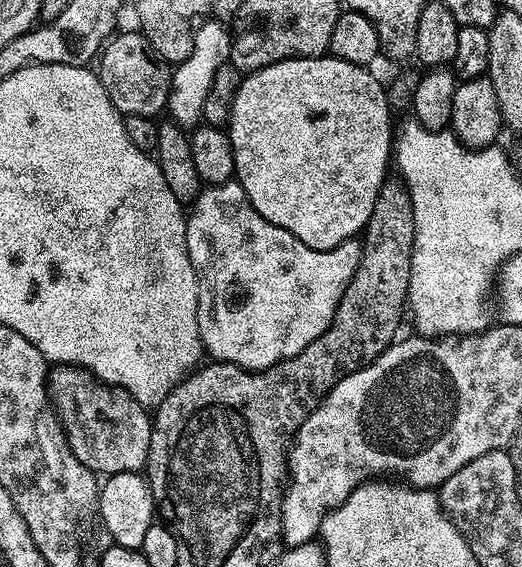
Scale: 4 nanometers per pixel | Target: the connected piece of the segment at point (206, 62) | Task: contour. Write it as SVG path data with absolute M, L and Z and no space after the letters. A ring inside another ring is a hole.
M208 18L197 27L194 38L194 50L190 50L190 58L172 68L172 85L168 95L167 115L185 130L192 130L204 119L206 94L210 94L210 86L214 86L214 74L222 70L222 66L232 58L232 32L227 23L215 18Z

